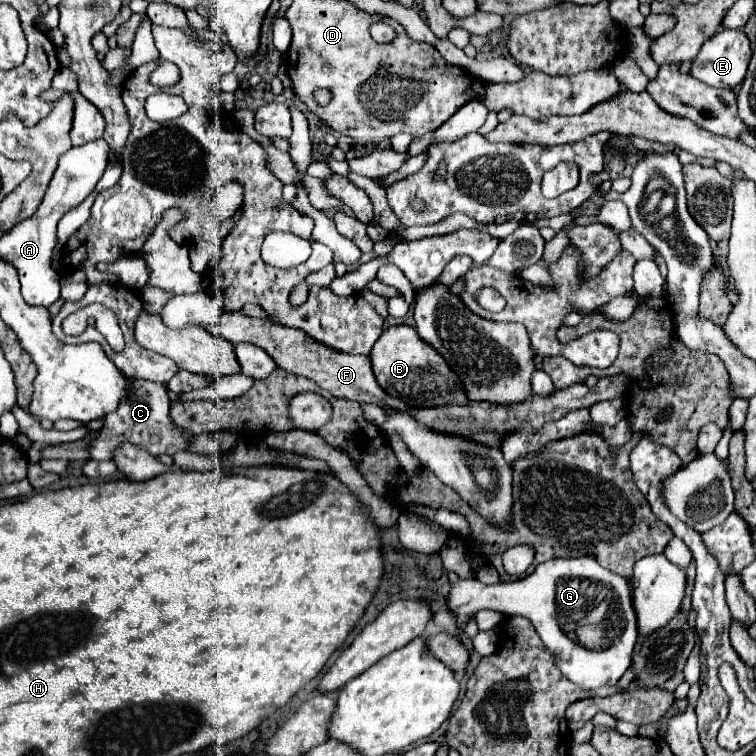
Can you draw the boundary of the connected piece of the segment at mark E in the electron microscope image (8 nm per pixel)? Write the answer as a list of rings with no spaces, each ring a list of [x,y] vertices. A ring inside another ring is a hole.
[[[721,29],[701,47],[699,55],[693,59],[691,73],[709,83],[711,87],[735,87],[745,79],[745,71],[751,59],[751,43],[749,37],[741,29]]]

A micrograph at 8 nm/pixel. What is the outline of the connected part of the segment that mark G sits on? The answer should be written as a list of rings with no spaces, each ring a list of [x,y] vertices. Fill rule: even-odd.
[[[589,557],[539,563],[531,575],[511,583],[483,585],[477,579],[461,579],[453,585],[447,605],[461,621],[481,609],[493,609],[505,617],[527,617],[543,645],[553,651],[559,671],[581,689],[617,685],[633,663],[637,621],[629,583]]]

